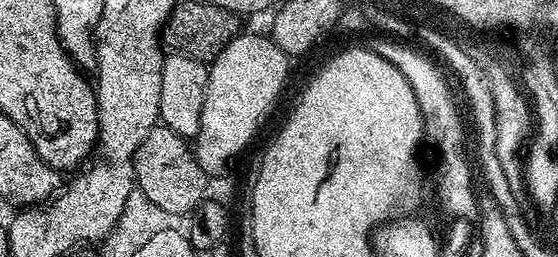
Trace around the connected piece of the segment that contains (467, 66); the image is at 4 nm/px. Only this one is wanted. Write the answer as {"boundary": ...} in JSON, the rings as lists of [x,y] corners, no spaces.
{"boundary":[[[431,31],[425,42],[431,47],[431,52],[439,51],[446,58],[445,66],[458,74],[458,79],[462,82],[462,91],[466,94],[466,99],[470,102],[470,115],[474,118],[474,133],[472,135],[478,138],[478,163],[482,166],[485,179],[490,185],[491,196],[495,201],[495,207],[504,217],[508,231],[526,231],[531,227],[528,219],[525,219],[520,201],[512,189],[509,181],[509,174],[501,169],[499,158],[496,157],[496,110],[493,109],[492,91],[489,88],[487,75],[483,67],[473,60],[472,54],[467,48],[462,47],[458,41],[455,41],[449,34]]]}

